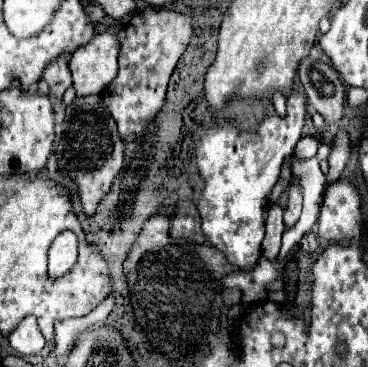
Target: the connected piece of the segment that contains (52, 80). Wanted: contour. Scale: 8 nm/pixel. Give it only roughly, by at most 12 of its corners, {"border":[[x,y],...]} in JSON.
{"border":[[67,54],[45,68],[51,96],[61,98],[71,86]]}

